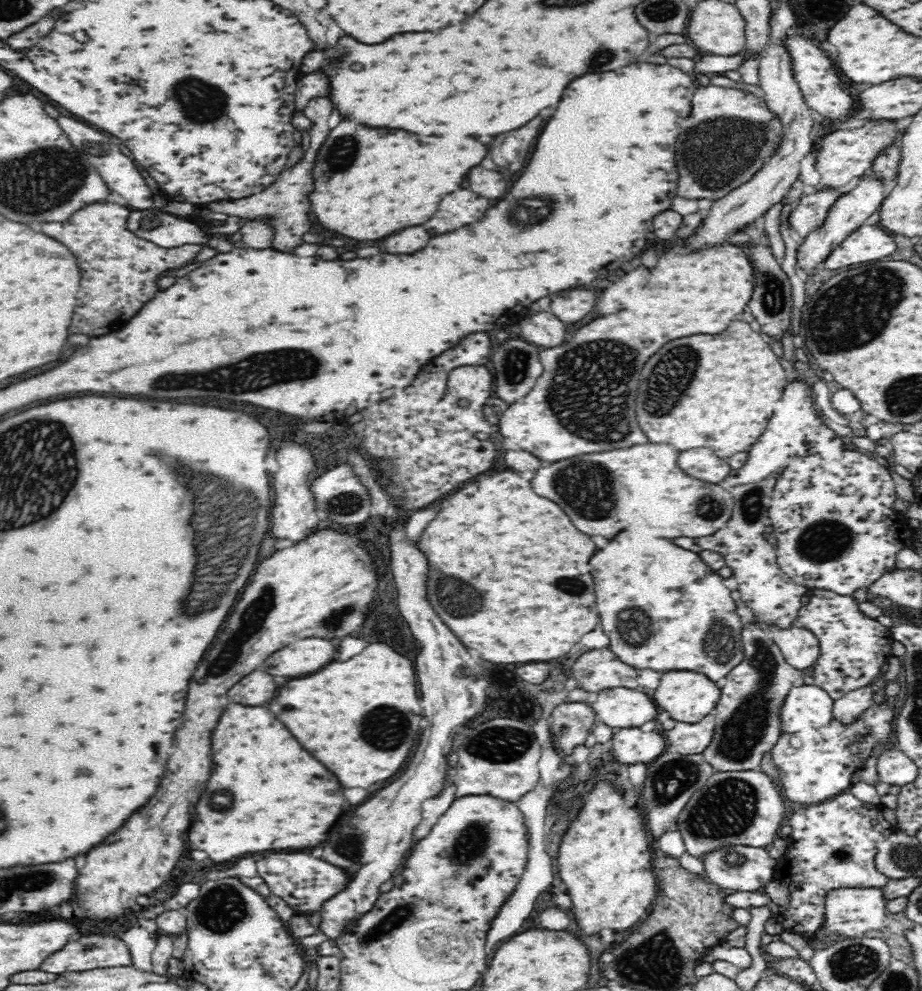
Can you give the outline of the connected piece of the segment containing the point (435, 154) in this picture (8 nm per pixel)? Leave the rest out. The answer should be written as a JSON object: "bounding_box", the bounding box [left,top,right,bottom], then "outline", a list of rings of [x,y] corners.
{"bounding_box":[307,122,486,240],"outline":[[[340,122],[334,130],[329,130],[326,142],[318,149],[310,174],[313,178],[312,190],[307,193],[310,214],[324,232],[336,232],[354,240],[380,240],[406,226],[424,224],[438,210],[440,200],[458,190],[466,180],[466,172],[480,164],[486,156],[486,146],[476,138],[456,140],[456,134],[430,136],[426,130],[422,134],[406,134],[398,130],[376,130],[364,128],[354,122]]]}

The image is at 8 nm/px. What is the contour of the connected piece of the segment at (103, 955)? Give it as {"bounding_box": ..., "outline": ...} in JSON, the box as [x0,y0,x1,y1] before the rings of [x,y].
{"bounding_box":[39,932,134,975],"outline":[[[92,932],[71,938],[62,950],[48,955],[39,969],[57,975],[66,971],[85,971],[132,964],[134,957],[126,941],[114,934]]]}

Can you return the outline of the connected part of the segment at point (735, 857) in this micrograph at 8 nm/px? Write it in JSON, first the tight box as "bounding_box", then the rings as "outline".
{"bounding_box":[702,846,776,892],"outline":[[[730,846],[708,852],[702,858],[709,880],[723,889],[740,892],[758,892],[774,880],[776,860],[768,855],[767,848]]]}

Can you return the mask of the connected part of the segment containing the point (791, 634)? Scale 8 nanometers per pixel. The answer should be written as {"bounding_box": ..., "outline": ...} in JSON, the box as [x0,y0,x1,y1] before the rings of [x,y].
{"bounding_box":[765,623,819,670],"outline":[[[772,623],[765,626],[788,664],[799,670],[814,666],[818,660],[819,640],[808,628],[792,625],[783,629]]]}

